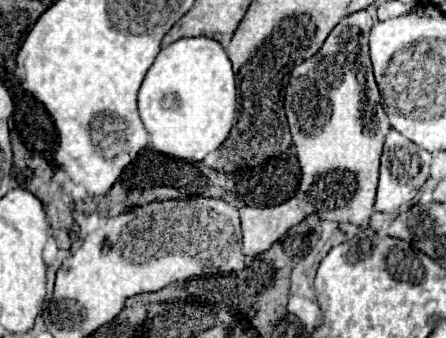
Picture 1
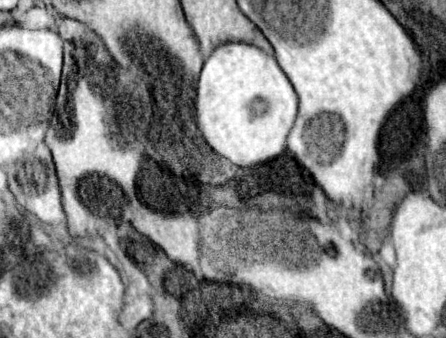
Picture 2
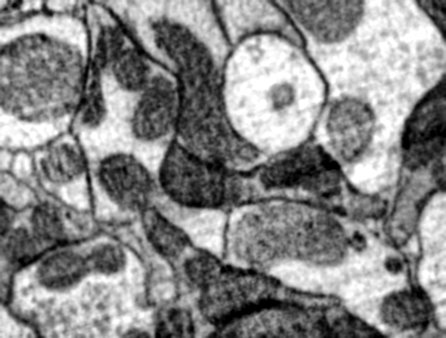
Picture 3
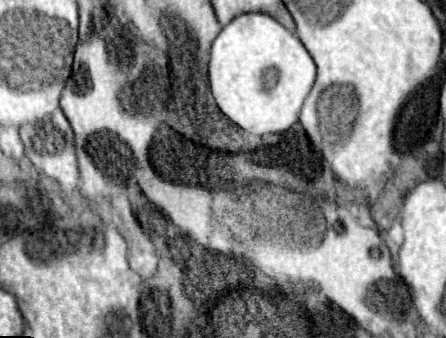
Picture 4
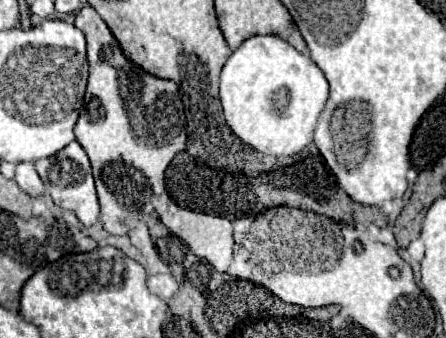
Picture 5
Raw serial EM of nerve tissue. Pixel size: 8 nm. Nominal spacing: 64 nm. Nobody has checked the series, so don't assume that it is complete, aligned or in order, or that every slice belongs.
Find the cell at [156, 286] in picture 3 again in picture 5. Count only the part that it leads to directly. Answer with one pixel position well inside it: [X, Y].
[165, 286]

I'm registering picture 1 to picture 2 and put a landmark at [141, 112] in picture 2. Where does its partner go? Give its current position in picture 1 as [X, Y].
[292, 107]

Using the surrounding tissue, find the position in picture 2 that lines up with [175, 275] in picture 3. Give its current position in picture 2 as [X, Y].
[152, 289]

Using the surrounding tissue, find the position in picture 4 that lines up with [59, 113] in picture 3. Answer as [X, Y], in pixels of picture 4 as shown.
[47, 84]

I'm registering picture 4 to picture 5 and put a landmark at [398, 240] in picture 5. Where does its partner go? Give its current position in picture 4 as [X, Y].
[380, 225]

